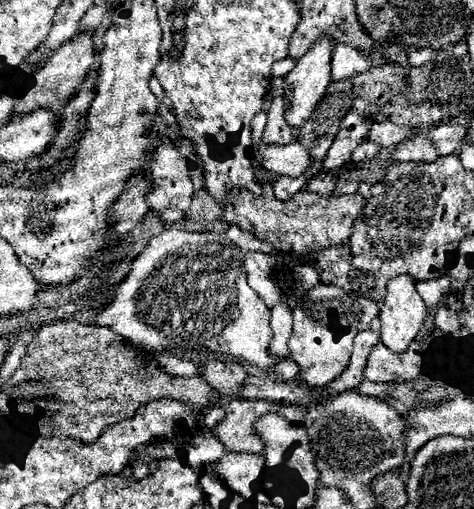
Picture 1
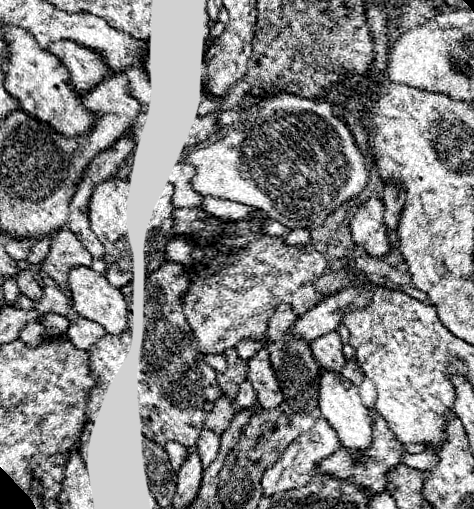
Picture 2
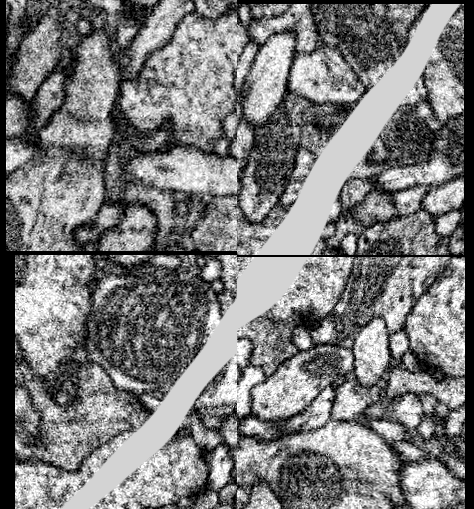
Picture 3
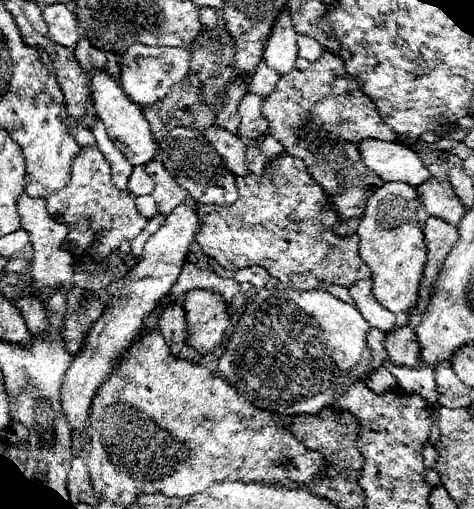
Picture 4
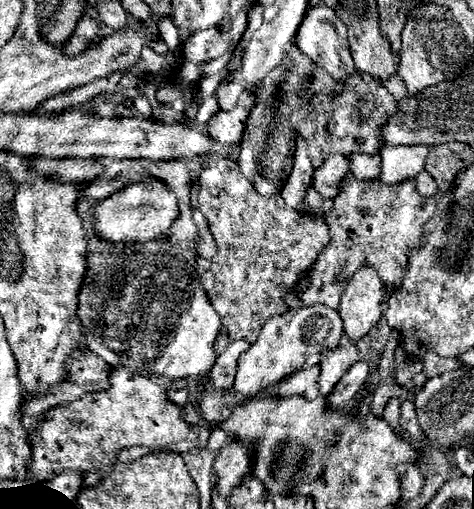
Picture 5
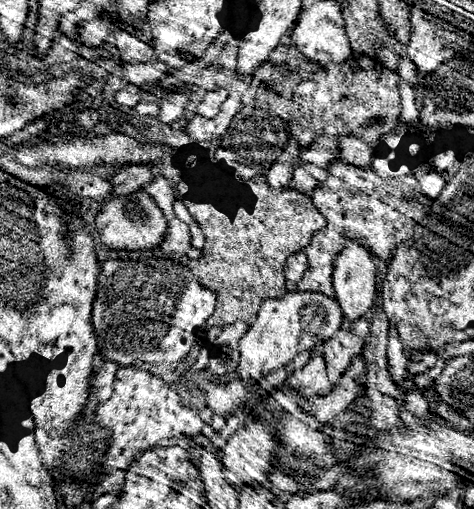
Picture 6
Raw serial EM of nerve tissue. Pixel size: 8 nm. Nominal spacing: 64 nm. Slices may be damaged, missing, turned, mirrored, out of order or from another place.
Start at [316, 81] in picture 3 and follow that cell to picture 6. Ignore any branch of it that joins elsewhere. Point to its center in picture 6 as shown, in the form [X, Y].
[320, 33]

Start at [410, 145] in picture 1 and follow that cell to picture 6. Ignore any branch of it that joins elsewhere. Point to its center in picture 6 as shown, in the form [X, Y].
[314, 160]

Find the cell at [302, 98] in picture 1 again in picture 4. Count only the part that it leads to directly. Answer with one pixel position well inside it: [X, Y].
[126, 124]

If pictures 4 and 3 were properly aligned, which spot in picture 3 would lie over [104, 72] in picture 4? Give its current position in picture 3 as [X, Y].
[303, 28]

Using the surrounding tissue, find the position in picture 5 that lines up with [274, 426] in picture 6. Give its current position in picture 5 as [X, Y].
[270, 427]

